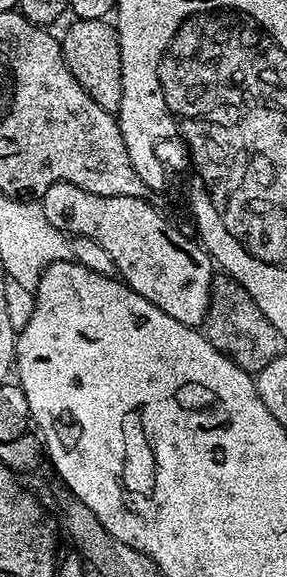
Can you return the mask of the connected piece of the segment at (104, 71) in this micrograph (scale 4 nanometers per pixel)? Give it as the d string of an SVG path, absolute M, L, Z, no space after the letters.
M77 19L71 20L66 34L61 34L62 54L68 63L68 71L84 87L84 91L104 107L104 111L117 114L124 95L124 79L122 78L122 52L117 28L109 20Z

